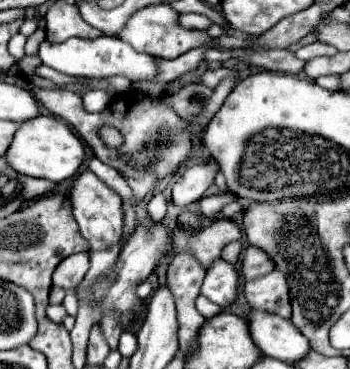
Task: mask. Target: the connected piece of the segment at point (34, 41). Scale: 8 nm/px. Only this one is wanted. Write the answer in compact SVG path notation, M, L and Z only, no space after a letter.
M41 28L27 38L25 45L25 55L35 55L38 53L40 44L46 39L46 31Z

